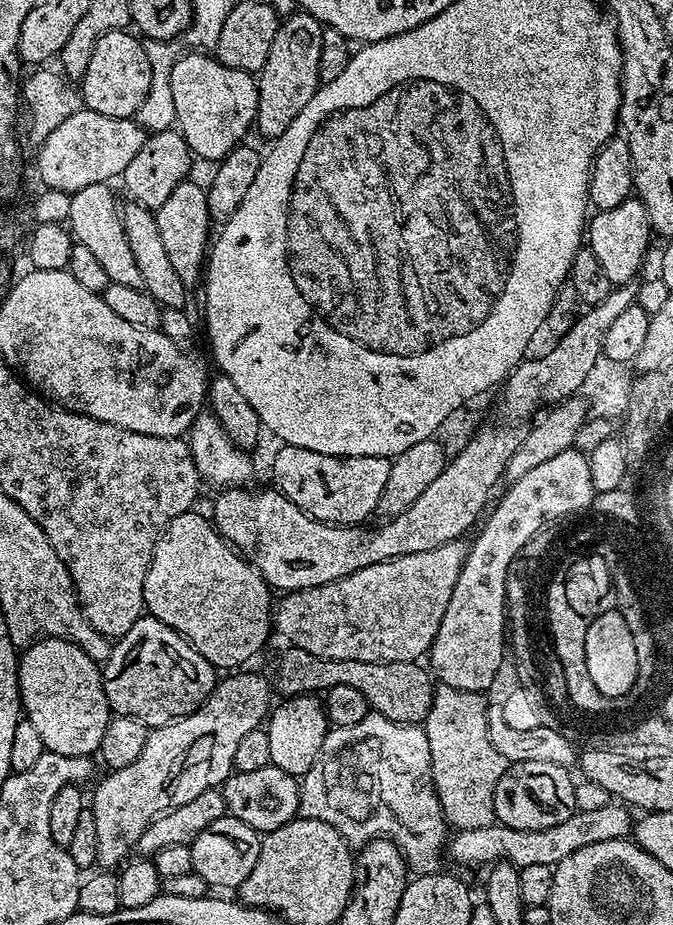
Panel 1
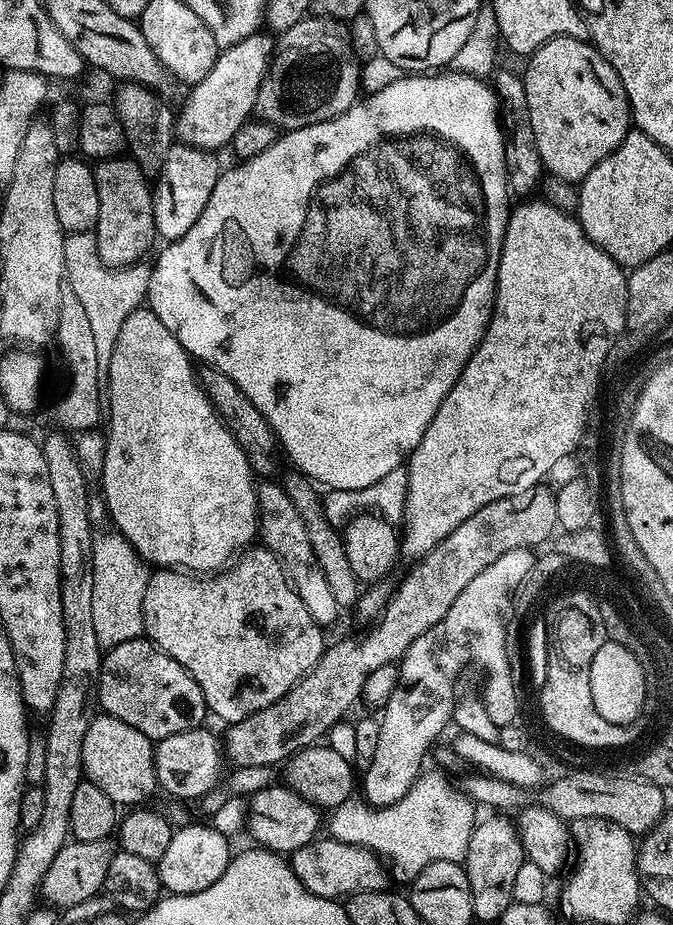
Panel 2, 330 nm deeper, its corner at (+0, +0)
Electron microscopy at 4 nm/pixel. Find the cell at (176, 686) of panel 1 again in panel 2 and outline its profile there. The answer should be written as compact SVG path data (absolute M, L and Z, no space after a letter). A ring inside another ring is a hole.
M147 638L122 642L103 653L98 704L107 715L142 730L153 742L199 728L205 723L204 716L209 715L198 682Z

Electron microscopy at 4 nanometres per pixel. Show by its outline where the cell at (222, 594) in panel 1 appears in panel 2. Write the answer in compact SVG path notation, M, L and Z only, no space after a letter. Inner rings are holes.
M263 546L249 547L231 566L225 567L207 578L201 578L199 575L189 574L187 571L175 568L161 567L159 570L153 571L148 578L146 598L142 602L142 614L144 615L143 635L170 658L174 658L174 662L182 665L194 678L194 682L198 682L209 713L213 717L216 715L218 719L224 720L225 725L236 724L242 718L246 718L258 710L266 710L266 706L278 702L278 698L282 698L282 694L289 692L315 666L326 647L325 629L318 622L314 622L314 618L310 618L310 610L306 610L302 598L298 598L298 594L292 589L292 582L288 579L283 564L269 548Z

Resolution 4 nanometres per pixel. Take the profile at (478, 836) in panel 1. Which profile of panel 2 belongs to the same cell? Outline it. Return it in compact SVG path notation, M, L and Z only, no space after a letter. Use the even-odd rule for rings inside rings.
M317 838L302 846L291 853L290 863L298 882L302 882L310 894L318 894L327 900L339 901L359 892L382 892L389 887L388 872L381 857L368 848L331 838Z

